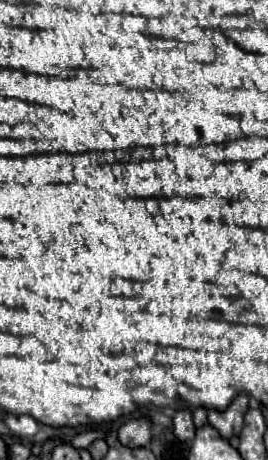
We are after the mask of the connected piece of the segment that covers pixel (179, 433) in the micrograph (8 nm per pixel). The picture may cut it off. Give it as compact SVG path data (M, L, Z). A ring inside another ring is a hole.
M187 409L177 411L173 417L173 433L181 443L189 443L195 437L195 425L193 425L193 417Z

